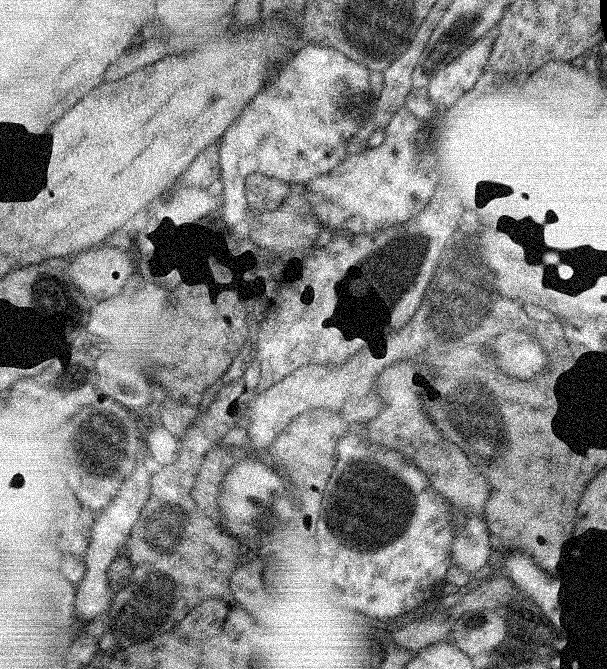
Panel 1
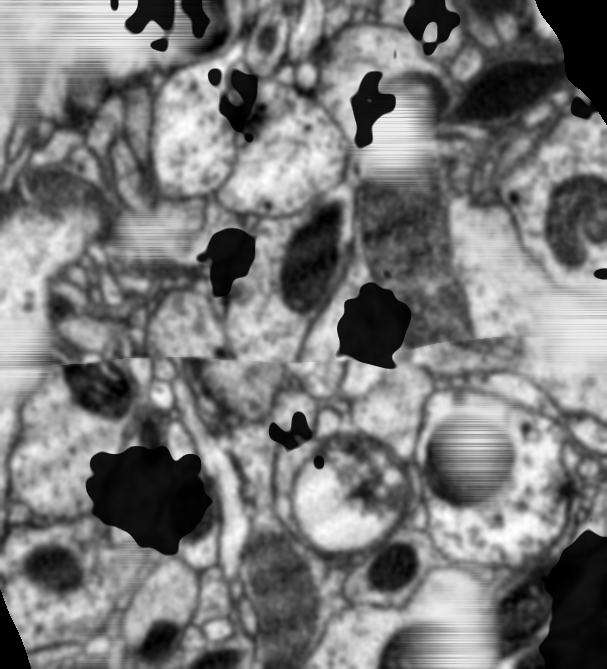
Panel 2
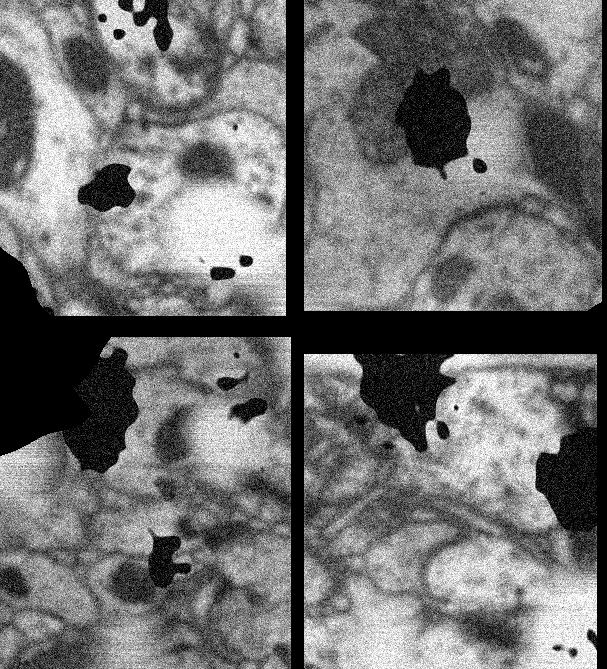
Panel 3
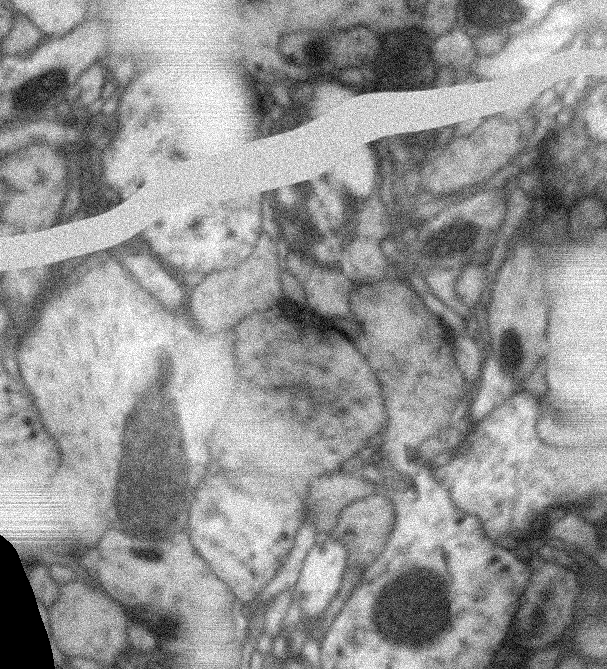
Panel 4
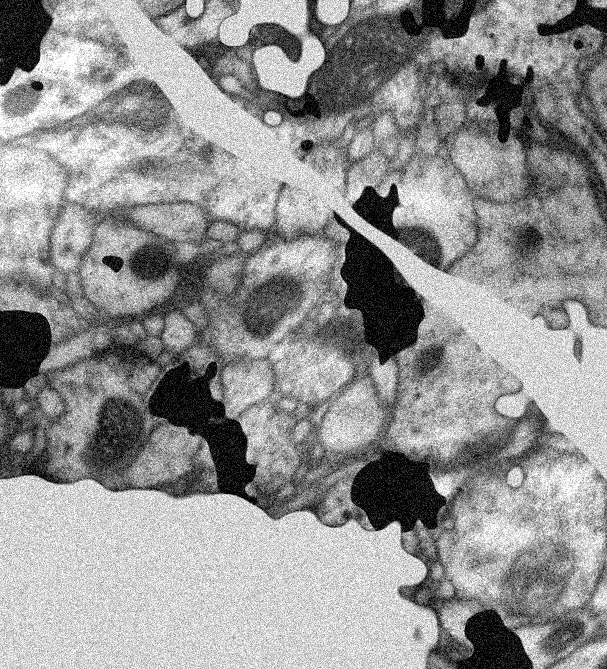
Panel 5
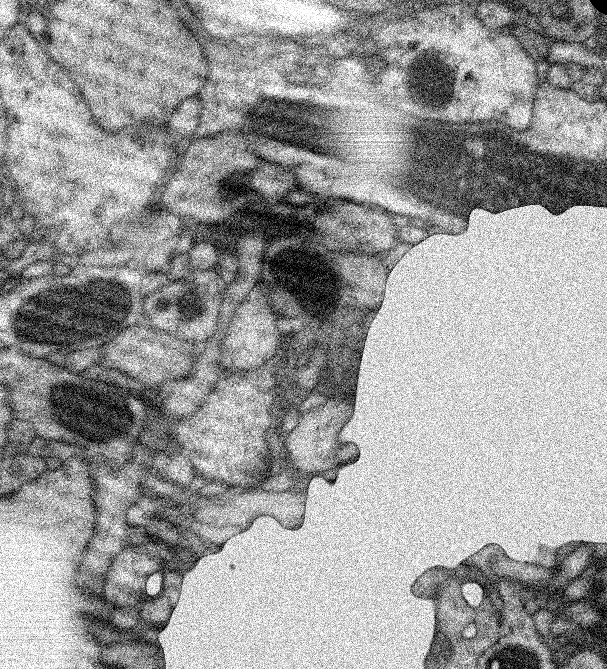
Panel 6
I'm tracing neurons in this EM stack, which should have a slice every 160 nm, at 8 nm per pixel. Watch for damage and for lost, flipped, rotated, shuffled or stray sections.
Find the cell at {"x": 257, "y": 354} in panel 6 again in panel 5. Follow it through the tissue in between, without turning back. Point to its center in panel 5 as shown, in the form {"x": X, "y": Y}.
{"x": 242, "y": 384}

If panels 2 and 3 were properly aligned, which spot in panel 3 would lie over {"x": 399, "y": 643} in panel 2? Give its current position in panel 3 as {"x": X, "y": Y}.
{"x": 11, "y": 83}

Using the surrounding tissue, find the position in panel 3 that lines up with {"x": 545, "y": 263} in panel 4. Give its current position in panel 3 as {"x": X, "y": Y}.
{"x": 143, "y": 510}

